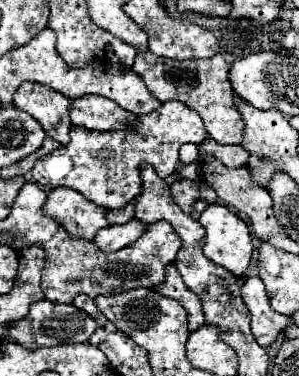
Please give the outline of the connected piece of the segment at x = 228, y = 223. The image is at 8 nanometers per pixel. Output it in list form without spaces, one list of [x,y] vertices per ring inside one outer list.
[[[219,202],[209,204],[207,210],[201,212],[199,222],[205,228],[205,256],[213,260],[215,264],[227,268],[229,272],[235,272],[237,276],[245,274],[251,262],[251,254],[253,254],[253,244],[251,244],[251,234],[249,234],[247,224]]]

